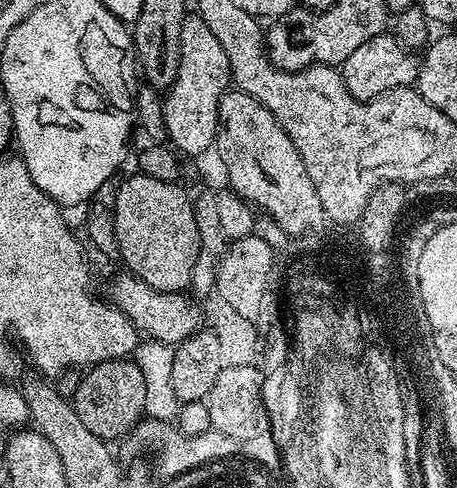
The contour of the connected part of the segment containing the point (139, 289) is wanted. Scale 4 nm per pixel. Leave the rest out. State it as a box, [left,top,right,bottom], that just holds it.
[108,274,203,346]

